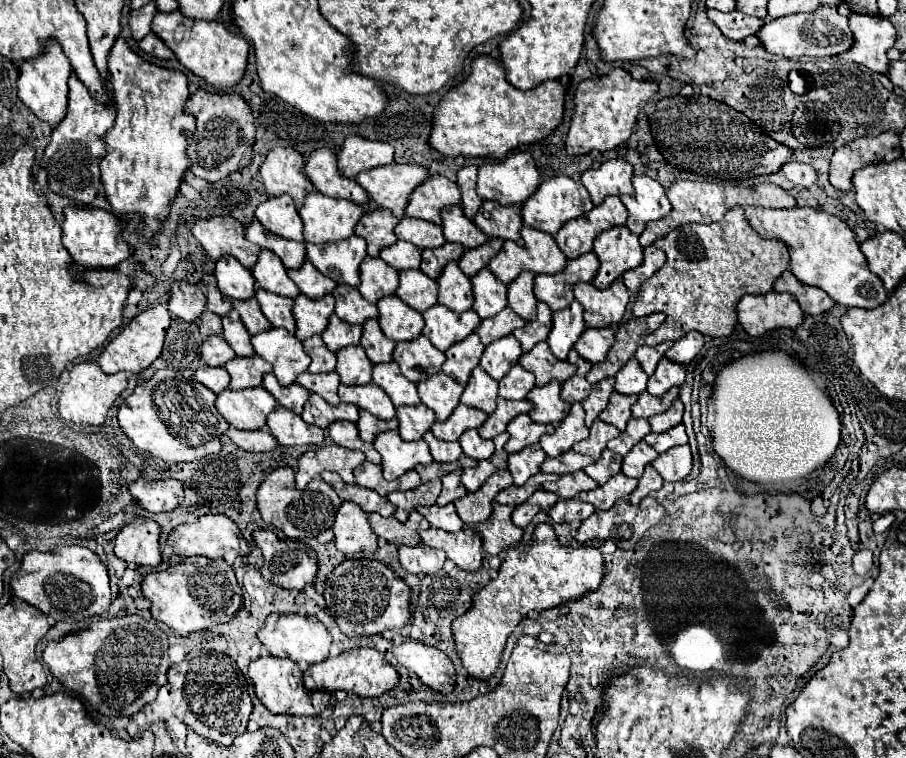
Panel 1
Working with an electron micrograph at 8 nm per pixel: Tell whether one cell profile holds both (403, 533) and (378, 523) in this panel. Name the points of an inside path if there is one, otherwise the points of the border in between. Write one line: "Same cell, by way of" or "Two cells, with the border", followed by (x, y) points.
Same cell, by way of (390, 524)

